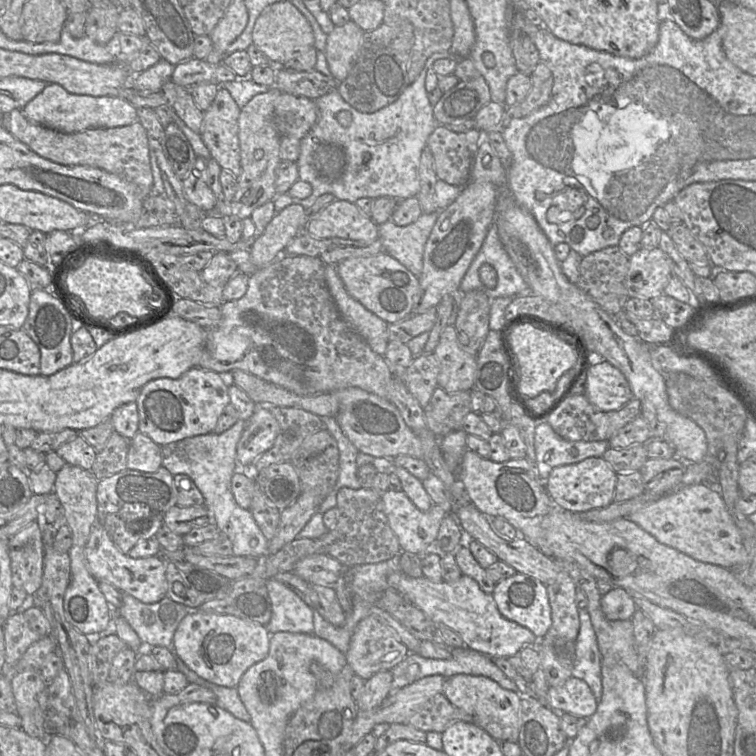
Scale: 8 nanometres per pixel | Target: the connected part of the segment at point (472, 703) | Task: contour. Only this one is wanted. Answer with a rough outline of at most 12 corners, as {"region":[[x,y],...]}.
{"region":[[458,674],[442,694],[499,742],[516,743],[521,698]]}

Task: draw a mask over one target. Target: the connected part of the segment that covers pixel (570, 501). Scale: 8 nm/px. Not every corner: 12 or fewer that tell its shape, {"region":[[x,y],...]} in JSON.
{"region":[[603,458],[554,468],[550,498],[572,513],[613,503],[617,474]]}

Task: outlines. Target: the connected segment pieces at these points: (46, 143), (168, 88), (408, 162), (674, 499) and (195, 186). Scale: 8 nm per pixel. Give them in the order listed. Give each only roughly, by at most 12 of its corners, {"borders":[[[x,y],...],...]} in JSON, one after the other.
{"borders":[[[22,110],[1,126],[39,156],[153,186],[141,123],[64,133]],[[168,81],[161,89],[167,104],[194,132],[204,112],[189,88]],[[423,69],[399,99],[363,113],[337,87],[302,139],[305,199],[416,197],[440,125]],[[715,486],[627,517],[659,543],[731,569],[743,536]],[[198,157],[182,180],[186,198],[203,212],[216,206],[207,186],[205,161]]]}

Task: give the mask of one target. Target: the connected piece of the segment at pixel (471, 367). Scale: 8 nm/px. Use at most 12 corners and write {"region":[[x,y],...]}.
{"region":[[453,325],[443,329],[433,354],[438,387],[474,388],[476,357],[462,350]]}

